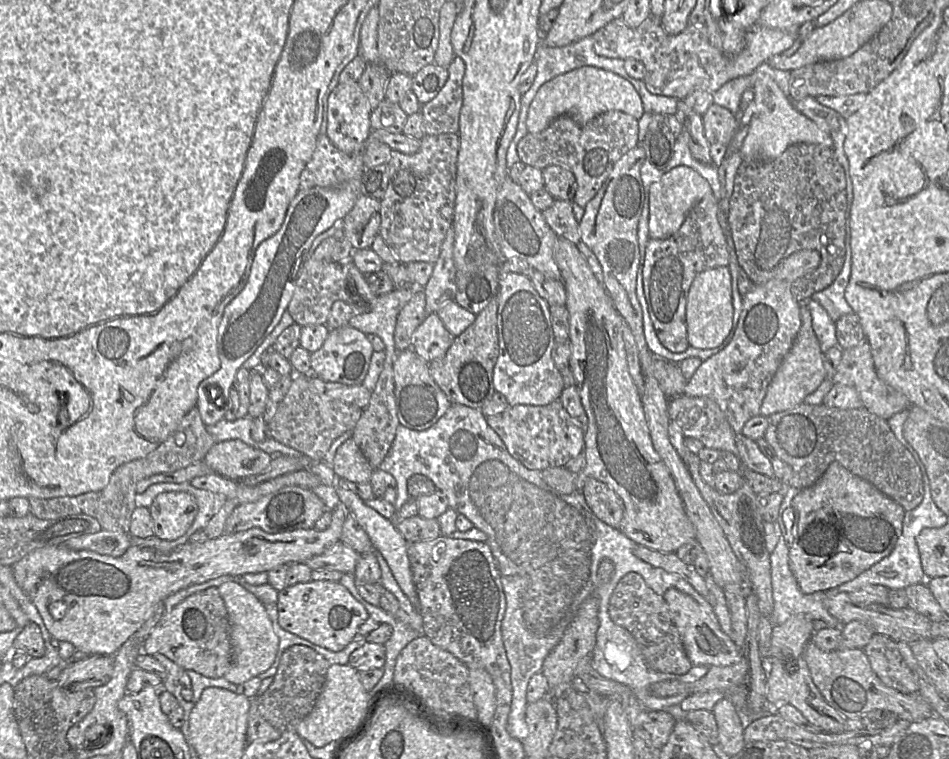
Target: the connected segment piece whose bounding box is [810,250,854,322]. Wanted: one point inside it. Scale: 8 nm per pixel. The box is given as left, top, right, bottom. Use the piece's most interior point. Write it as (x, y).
(832, 299)

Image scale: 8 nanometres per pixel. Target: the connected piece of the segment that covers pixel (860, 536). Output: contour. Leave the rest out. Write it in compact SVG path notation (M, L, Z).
M833 462L812 486L798 490L791 502L797 513L797 531L789 550L789 564L803 593L823 592L853 580L888 556L903 528L906 510L870 482Z

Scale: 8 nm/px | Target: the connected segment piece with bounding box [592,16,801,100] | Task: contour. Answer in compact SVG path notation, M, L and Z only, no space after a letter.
M652 16L637 27L628 27L621 19L613 20L596 31L592 38L593 50L599 56L642 62L646 69L643 81L652 94L684 100L696 90L713 94L727 82L751 75L777 54L792 55L801 45L800 40L795 41L794 32L770 28L759 22L745 31L745 46L736 56L727 56L712 45L705 25L688 25L681 33L669 35Z

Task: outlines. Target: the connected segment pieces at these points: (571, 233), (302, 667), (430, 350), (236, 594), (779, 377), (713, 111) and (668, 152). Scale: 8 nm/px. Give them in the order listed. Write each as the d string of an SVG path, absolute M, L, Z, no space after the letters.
M555 200L551 207L542 211L542 215L556 234L570 242L577 244L581 241L579 222L573 213L573 202Z
M293 645L287 648L281 656L271 686L265 693L257 696L262 717L280 731L294 730L295 725L313 710L330 666L329 661L309 647Z
M431 312L412 334L411 349L429 364L443 357L454 339L436 312Z
M227 581L218 587L225 603L230 621L233 663L223 677L239 685L268 670L276 657L279 638L275 634L272 622L264 604L237 581Z
M809 307L808 311L802 314L802 325L790 351L783 359L767 389L760 414L768 417L804 403L805 398L828 378L824 352L812 329L812 308Z
M717 104L708 108L702 121L705 136L711 144L730 145L740 127L737 117Z
M645 112L638 120L638 146L645 152L645 161L661 169L671 159L676 135L664 125L664 115Z

